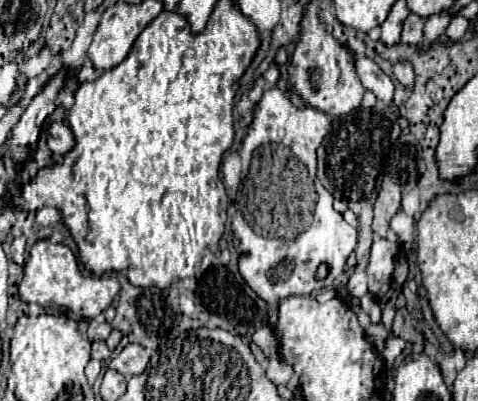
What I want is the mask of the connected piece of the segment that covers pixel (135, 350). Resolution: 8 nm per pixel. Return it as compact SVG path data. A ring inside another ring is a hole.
M127 344L121 350L121 354L109 362L109 368L129 378L129 376L141 374L147 368L147 364L149 364L149 354L145 352L145 348L139 344Z

